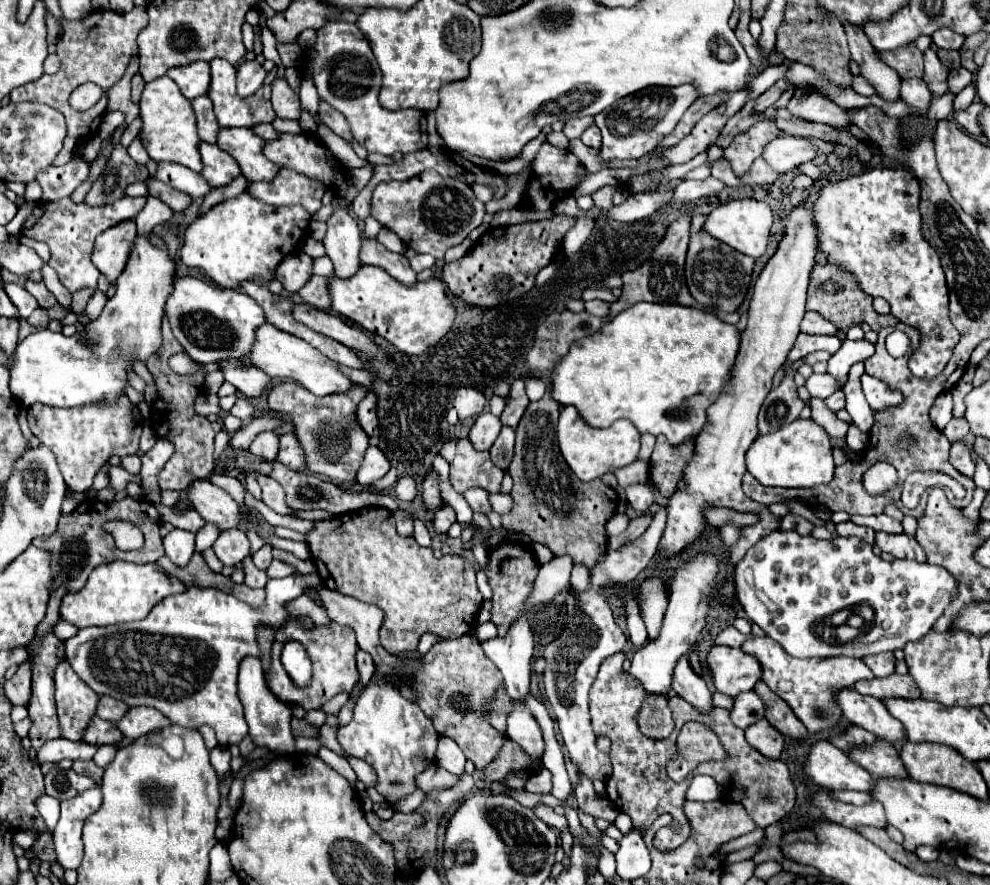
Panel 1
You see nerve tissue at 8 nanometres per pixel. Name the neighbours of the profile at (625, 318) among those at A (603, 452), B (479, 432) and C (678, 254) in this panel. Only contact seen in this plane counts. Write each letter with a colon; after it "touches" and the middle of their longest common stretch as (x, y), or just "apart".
A: touches (603, 427)
B: apart
C: touches (655, 303)

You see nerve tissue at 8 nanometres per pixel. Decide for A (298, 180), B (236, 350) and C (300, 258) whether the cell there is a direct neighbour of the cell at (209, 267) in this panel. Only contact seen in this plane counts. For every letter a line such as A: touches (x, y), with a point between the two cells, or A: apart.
A: touches (278, 205)
B: touches (219, 285)
C: touches (281, 261)

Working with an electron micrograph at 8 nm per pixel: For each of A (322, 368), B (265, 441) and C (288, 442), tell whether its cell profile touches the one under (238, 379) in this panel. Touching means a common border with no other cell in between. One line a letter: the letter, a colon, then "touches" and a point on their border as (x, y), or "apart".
A: touches (264, 371)
B: apart
C: apart

